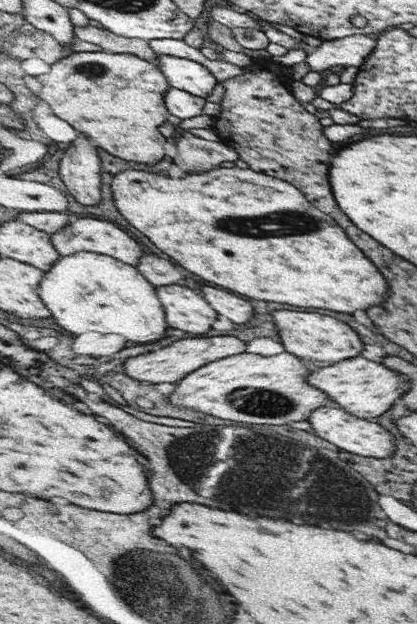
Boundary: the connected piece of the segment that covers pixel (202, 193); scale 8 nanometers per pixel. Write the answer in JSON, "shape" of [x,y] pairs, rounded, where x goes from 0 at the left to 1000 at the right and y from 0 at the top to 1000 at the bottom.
{"shape":[[[518,268],[508,272],[484,276],[484,279],[451,277],[441,285],[412,287],[391,277],[374,274],[312,269],[276,280],[266,292],[266,308],[283,340],[321,362],[331,365],[345,378],[355,378],[388,404],[398,404],[412,417],[422,417],[436,429],[475,439],[480,446],[513,452],[542,465],[556,465],[566,471],[609,478],[609,481],[638,481],[638,484],[671,484],[671,487],[705,487],[724,494],[782,494],[801,500],[854,500],[854,497],[880,498],[887,490],[923,489],[933,471],[928,444],[902,426],[844,391],[844,385],[825,375],[820,365],[777,340],[753,333],[734,316],[734,311],[707,300],[695,290],[671,288],[669,284],[643,282],[640,277],[614,276],[600,269],[540,269]]]}

